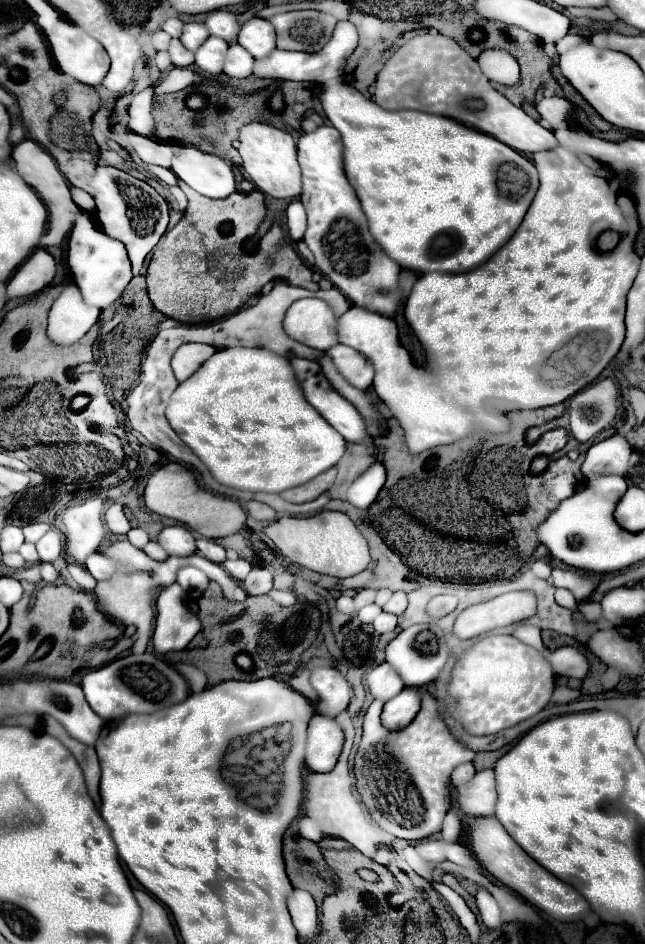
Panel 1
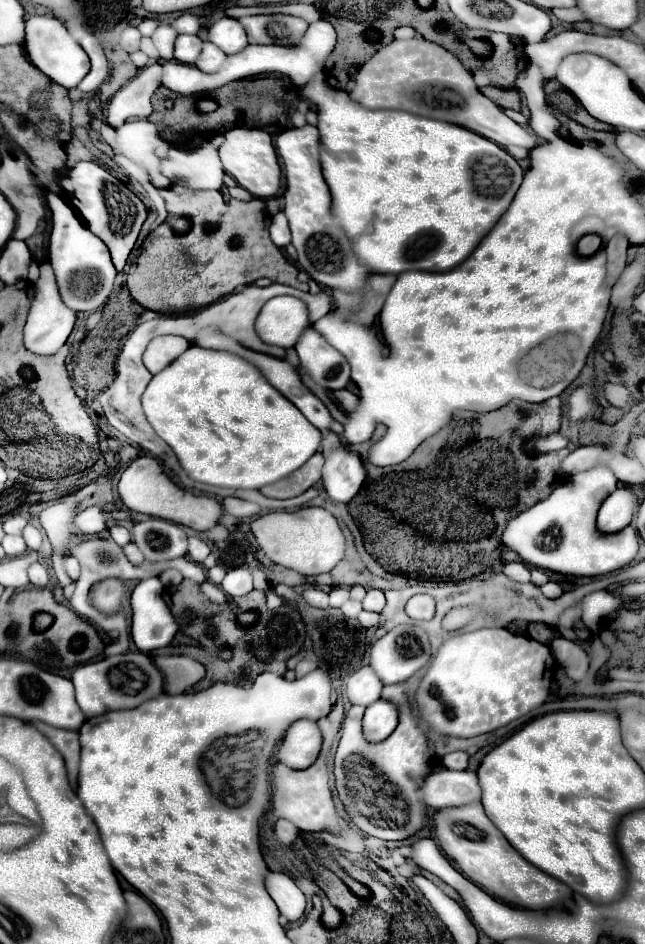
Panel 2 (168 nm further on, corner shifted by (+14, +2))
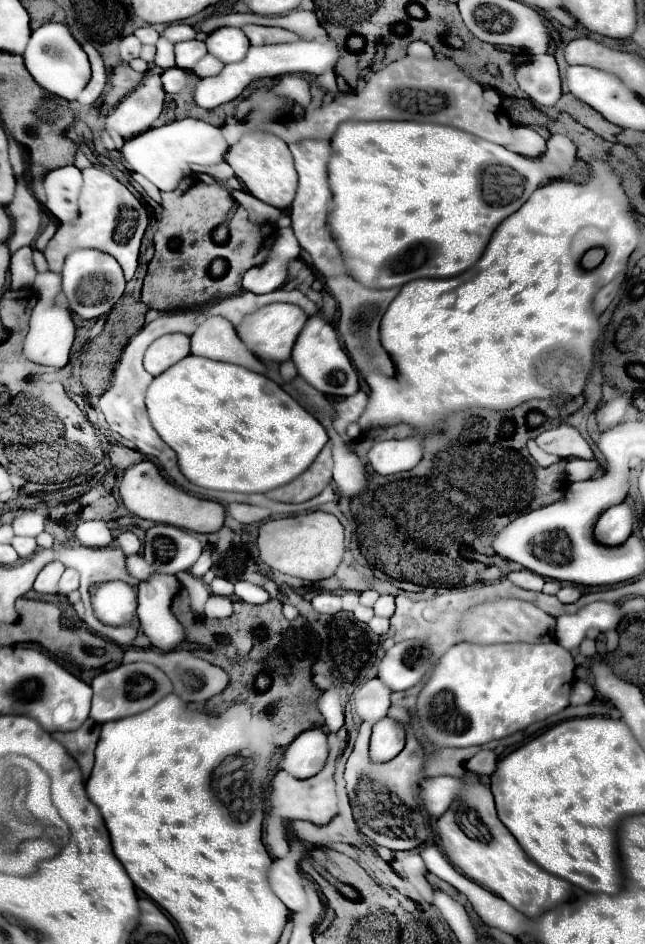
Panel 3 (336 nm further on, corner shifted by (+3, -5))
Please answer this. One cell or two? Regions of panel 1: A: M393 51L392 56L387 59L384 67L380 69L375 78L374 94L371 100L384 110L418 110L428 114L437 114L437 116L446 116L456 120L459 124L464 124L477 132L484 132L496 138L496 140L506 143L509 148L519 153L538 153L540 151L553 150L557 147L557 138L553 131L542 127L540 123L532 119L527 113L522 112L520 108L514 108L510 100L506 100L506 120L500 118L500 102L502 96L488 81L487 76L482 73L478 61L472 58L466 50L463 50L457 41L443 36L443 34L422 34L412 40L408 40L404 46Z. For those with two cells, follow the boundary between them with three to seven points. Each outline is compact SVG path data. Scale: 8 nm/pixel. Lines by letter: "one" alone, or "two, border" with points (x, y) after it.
A: one

